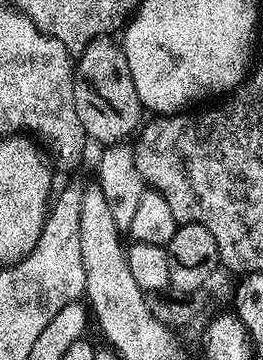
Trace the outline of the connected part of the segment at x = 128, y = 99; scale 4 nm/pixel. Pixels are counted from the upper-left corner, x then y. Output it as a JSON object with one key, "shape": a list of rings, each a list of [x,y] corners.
{"shape":[[[114,38],[95,39],[84,51],[78,52],[73,70],[73,97],[77,105],[77,117],[88,140],[95,142],[96,139],[99,145],[122,143],[140,130],[145,108],[137,97],[137,89],[129,73],[129,61],[125,61],[122,46]]]}

